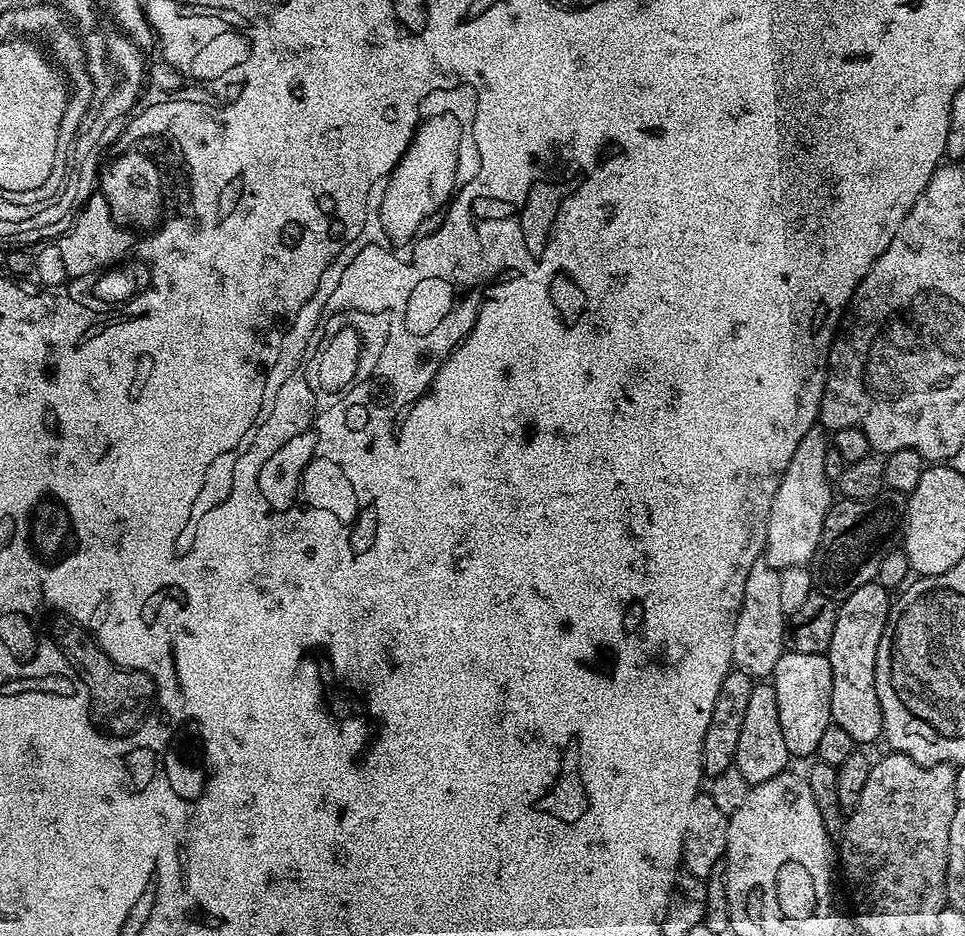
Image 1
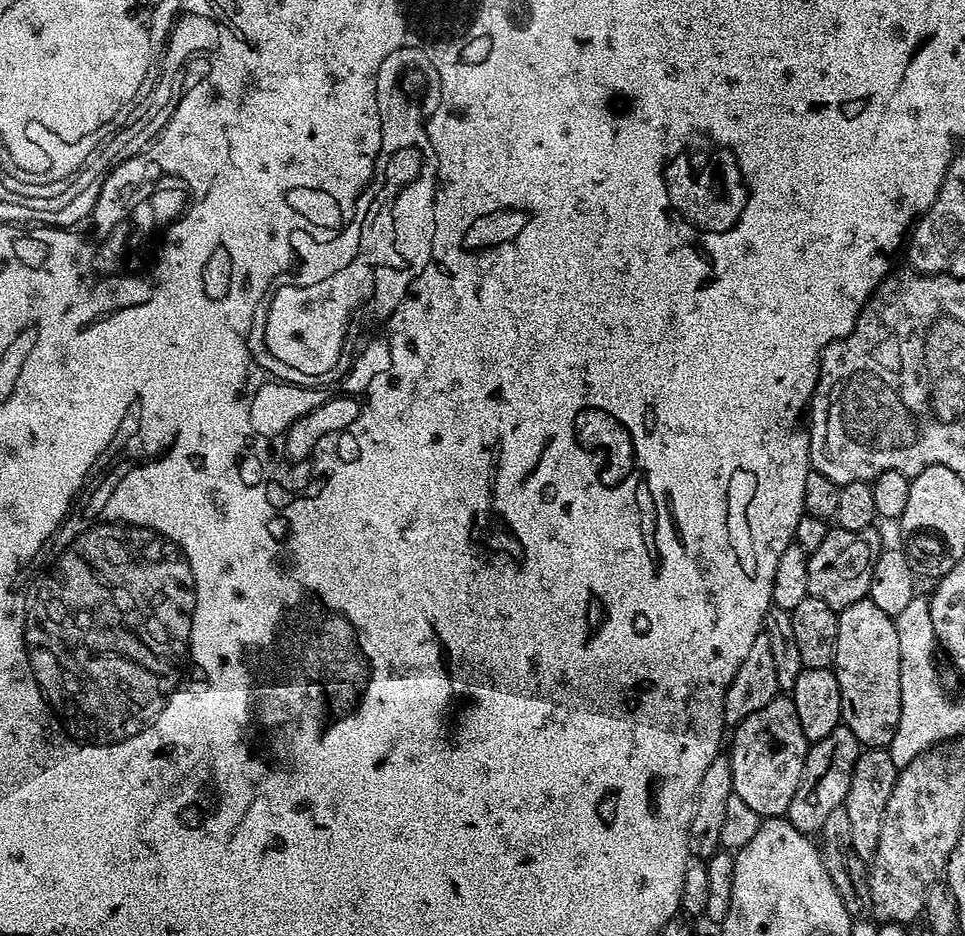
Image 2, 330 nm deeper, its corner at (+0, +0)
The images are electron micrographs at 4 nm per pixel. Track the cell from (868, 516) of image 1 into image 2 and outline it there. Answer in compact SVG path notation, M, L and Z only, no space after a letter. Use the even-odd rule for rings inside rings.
M833 527L826 534L822 546L810 553L808 558L808 595L822 598L826 606L845 608L865 599L870 586L872 567L882 551L880 536L875 527L866 530L846 530Z

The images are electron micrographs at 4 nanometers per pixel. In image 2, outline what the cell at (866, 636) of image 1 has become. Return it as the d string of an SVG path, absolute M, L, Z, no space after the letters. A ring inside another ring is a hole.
M862 599L850 606L839 609L838 612L838 650L836 651L836 662L834 671L838 678L838 686L842 694L842 710L840 718L842 723L850 730L854 730L854 738L860 740L864 748L887 748L894 738L894 730L898 726L898 714L900 713L900 659L898 658L898 630L893 617L888 616L884 611L878 610L870 599Z

